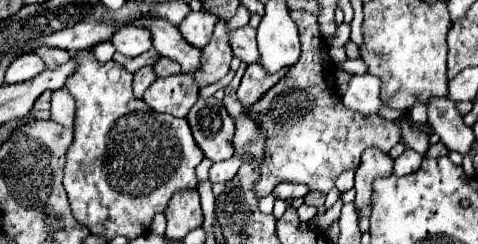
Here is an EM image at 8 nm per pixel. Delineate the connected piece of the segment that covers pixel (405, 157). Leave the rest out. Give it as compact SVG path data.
M406 149L398 159L394 159L394 175L398 177L410 175L420 169L420 163L422 163L422 155L412 149Z

